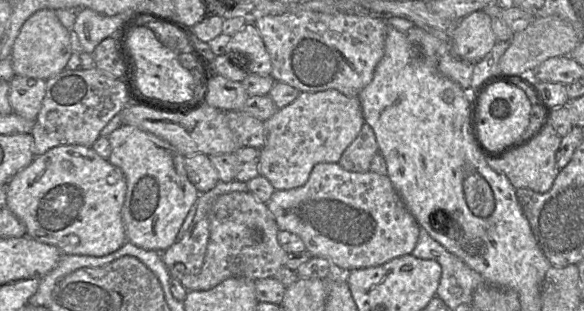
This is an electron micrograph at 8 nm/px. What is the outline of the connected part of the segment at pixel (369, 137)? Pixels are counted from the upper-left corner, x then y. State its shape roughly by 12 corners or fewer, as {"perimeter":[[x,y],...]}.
{"perimeter":[[364,122],[338,163],[366,172],[378,152],[374,131]]}

